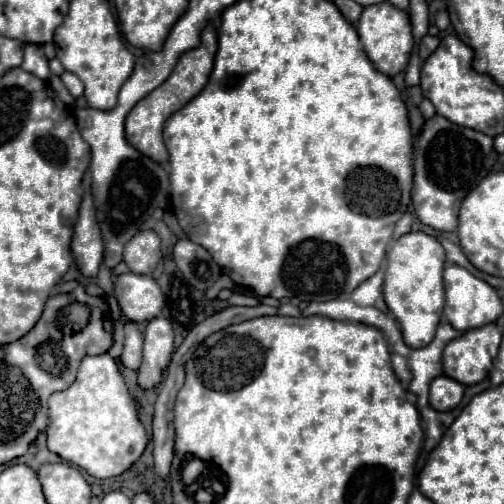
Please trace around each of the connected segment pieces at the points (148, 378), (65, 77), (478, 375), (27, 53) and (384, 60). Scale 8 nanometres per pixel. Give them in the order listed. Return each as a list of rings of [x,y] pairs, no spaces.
[[[164,316],[148,322],[144,332],[144,360],[138,370],[140,388],[156,388],[162,382],[162,374],[170,364],[174,352],[174,332]]]
[[[64,72],[64,74],[62,74],[62,82],[64,82],[64,86],[68,88],[68,92],[70,92],[74,98],[82,96],[84,86],[82,86],[82,82],[80,82],[72,72]]]
[[[486,324],[464,332],[444,348],[444,374],[464,386],[482,382],[492,368],[500,342],[502,332],[496,328],[496,324]]]
[[[26,44],[26,48],[24,48],[24,62],[22,62],[20,68],[30,72],[30,74],[34,74],[34,76],[38,76],[38,78],[42,78],[42,80],[46,80],[50,70],[48,70],[48,58],[44,56],[42,46]]]
[[[388,2],[382,4],[374,4],[364,8],[360,20],[358,20],[358,36],[362,40],[362,46],[370,58],[370,62],[386,76],[396,76],[398,72],[402,72],[408,64],[408,56],[412,52],[414,40],[412,40],[412,26],[410,26],[410,18],[406,12],[394,8]]]

